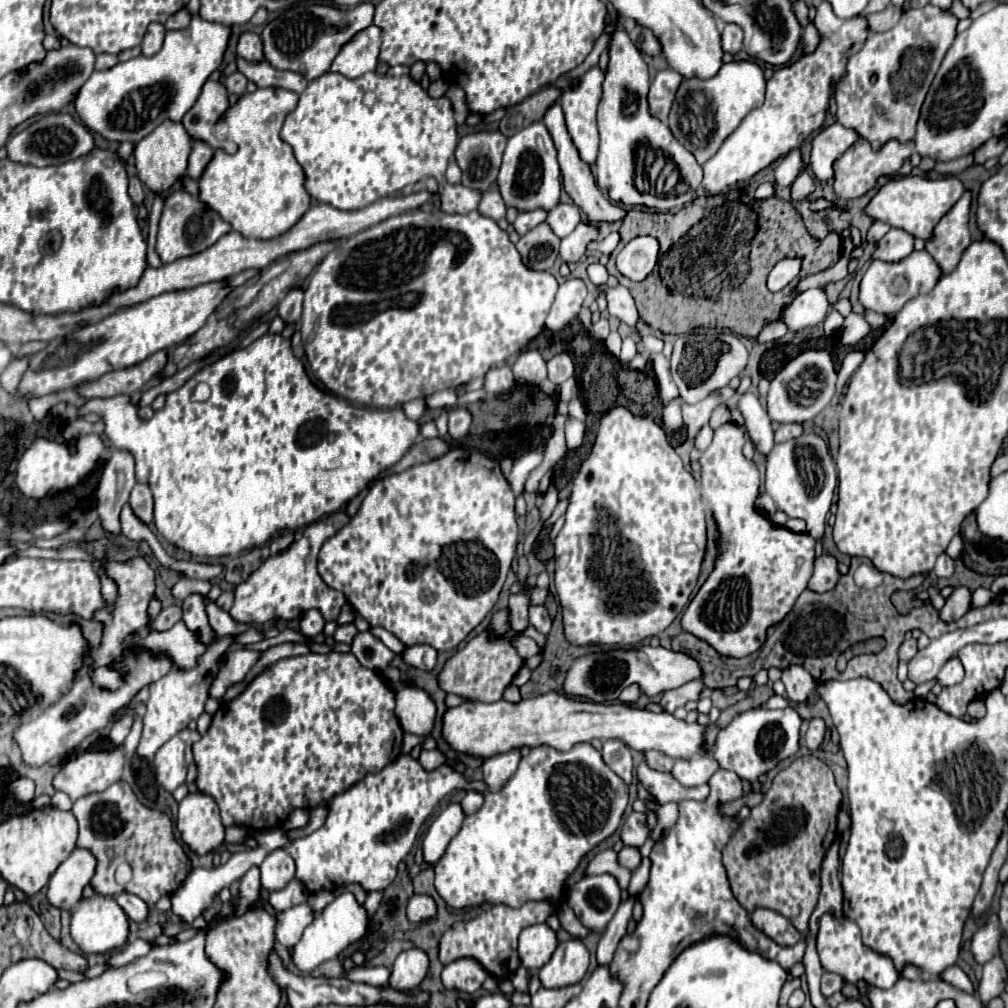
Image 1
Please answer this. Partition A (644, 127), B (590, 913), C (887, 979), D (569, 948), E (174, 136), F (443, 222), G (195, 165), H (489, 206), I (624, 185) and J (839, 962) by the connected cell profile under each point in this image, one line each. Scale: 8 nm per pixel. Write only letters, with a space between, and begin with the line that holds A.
A I
B
C J
D
E
F
G
H

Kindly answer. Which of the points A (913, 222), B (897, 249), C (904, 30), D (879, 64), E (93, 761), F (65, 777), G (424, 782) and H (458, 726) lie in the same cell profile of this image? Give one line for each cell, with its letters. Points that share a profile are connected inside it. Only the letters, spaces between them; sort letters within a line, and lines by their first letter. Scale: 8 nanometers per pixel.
A
B
C D
E F
G
H

